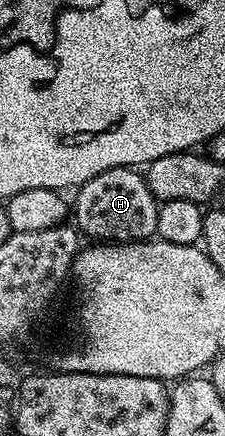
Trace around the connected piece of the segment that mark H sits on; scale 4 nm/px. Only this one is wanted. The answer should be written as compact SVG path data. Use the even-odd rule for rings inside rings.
M131 166L110 168L94 180L86 180L75 191L74 226L88 240L107 240L109 243L148 240L155 235L158 224L158 203L150 192L143 173Z

